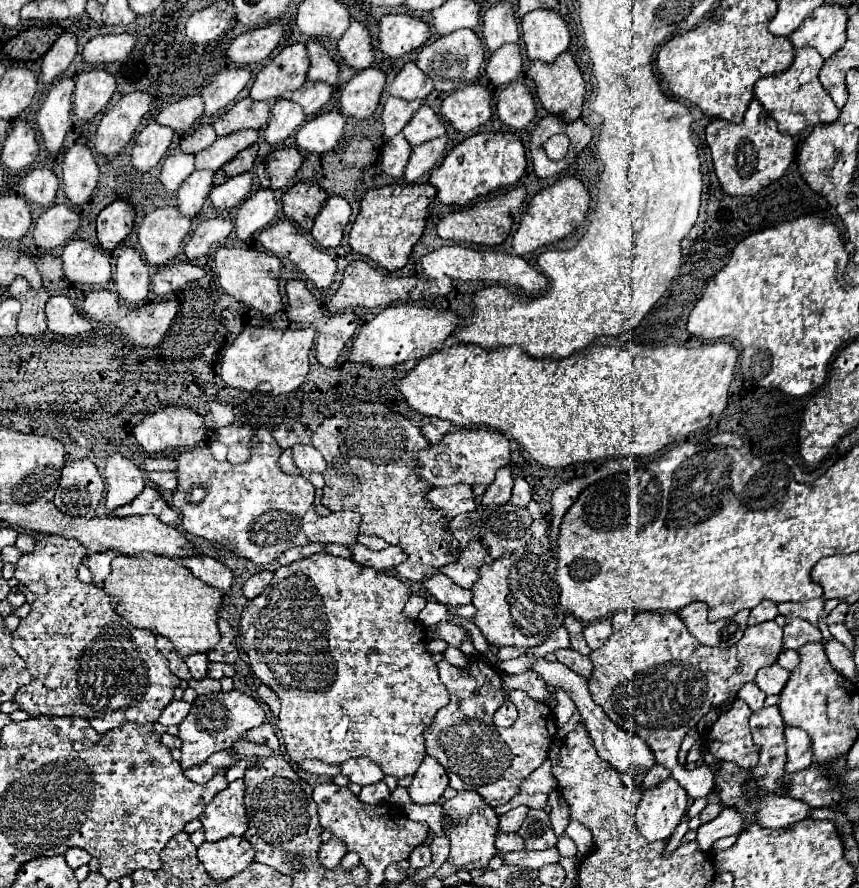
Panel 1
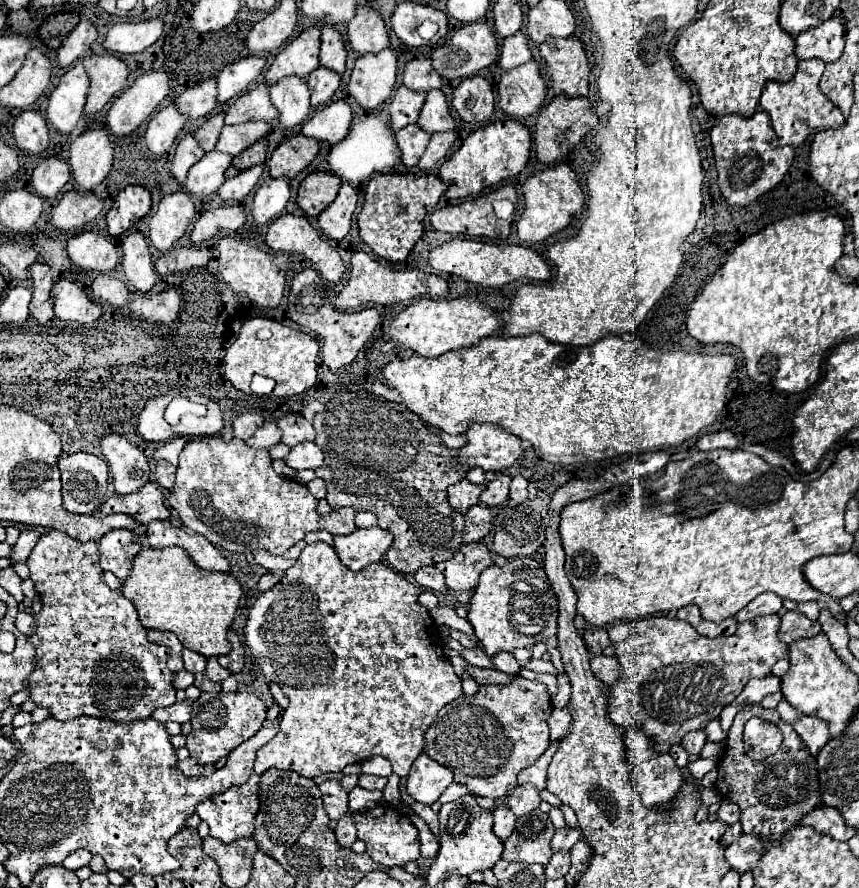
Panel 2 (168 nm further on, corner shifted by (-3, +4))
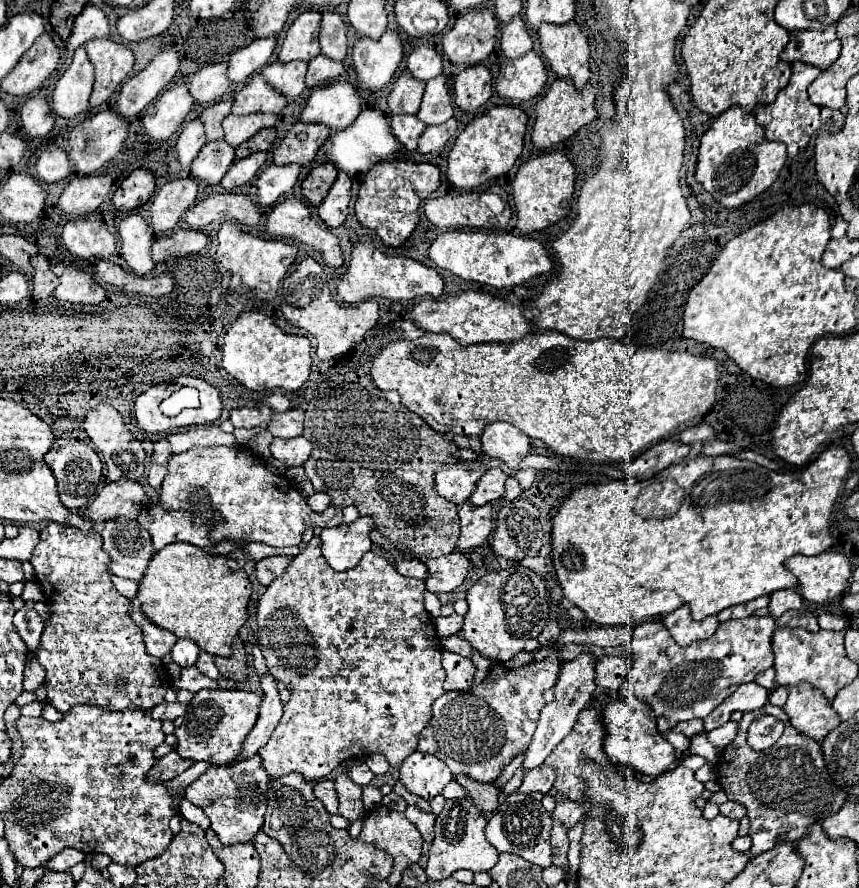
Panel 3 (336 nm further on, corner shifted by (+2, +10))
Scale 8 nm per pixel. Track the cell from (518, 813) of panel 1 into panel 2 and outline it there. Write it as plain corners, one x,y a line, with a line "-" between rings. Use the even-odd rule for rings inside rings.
523,784
523,786
517,786
509,798
507,798
507,806
511,808
511,812
515,816
525,816
529,814
531,810
535,810
539,806
541,798
539,798
539,790
531,784

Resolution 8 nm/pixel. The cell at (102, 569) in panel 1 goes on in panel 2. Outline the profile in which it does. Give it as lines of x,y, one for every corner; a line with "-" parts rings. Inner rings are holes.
127,530
109,532
99,540
99,564
103,570
113,572
117,578
125,580
131,568
131,556
139,552
141,536

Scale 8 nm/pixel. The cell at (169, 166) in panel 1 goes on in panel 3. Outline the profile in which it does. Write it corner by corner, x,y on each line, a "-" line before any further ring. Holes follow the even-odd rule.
194,118
194,120
186,122
184,128
182,128
182,134
178,136
178,142
176,142
180,164
184,168
188,168
206,142
208,140
206,140
206,132
204,132
202,120
200,118

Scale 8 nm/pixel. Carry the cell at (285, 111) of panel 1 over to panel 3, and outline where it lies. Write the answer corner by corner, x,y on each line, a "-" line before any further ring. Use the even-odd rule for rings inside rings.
276,60
276,62
268,64
262,70
262,74
288,100
294,100
306,88
304,86
306,62
280,62
280,60

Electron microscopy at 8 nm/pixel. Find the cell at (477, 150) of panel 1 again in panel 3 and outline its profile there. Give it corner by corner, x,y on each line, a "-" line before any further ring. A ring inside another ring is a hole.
494,106
482,116
474,118
456,138
448,154
448,182
456,188
472,190
490,178
506,174
522,154
526,126
528,116
520,106

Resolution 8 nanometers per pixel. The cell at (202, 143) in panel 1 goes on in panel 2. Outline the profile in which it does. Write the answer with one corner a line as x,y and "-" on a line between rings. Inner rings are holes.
217,114
217,116
211,116
209,120
203,122
203,126
193,134
197,144
203,148
203,150
213,150
215,144
217,144
217,138
221,134
221,128
223,128
223,114

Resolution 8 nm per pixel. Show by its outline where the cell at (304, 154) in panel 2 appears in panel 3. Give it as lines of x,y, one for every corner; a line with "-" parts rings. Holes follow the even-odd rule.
296,122
288,132
288,136
274,150
274,164
308,166
328,136
330,128
326,124

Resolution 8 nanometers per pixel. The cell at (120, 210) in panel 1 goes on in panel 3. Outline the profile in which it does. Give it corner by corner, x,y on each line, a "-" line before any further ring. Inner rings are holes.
140,168
140,170
134,170
122,184
120,188
114,192
114,206
122,212
130,212
142,204
148,202
148,198
152,196
156,188
156,176
146,170
146,168

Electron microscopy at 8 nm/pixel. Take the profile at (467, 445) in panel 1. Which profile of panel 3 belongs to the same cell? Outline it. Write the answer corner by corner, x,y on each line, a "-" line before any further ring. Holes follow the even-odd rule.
492,422
486,426
480,440
486,456
498,458
510,468
518,468
518,464
530,454
530,438
506,422

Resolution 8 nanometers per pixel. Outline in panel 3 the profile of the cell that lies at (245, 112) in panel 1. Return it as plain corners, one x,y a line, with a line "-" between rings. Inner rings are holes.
254,74
252,80
234,96
232,114
254,114
254,112
274,112
278,114
288,100
276,88
268,86
262,74

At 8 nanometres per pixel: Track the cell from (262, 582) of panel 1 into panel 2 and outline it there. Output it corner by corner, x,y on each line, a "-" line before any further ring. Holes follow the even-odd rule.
277,570
277,572
267,572
267,574
263,574
261,578
259,578
259,590
261,592
265,592
265,590
269,590
269,588
273,588
279,580
281,580
281,576
283,576
283,572
281,570

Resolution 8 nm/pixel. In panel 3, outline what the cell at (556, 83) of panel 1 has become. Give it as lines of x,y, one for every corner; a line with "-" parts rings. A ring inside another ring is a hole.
576,22
538,28
540,48
560,78
572,78
575,88
590,80
590,46

